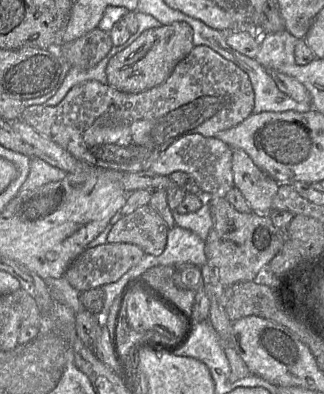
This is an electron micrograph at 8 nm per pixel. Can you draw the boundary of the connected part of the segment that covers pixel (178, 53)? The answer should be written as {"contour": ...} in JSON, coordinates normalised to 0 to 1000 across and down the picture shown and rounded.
{"contour":[[[549,53],[454,74],[336,152],[327,170],[333,213],[392,236],[460,228],[500,213],[596,122],[596,74],[577,56]]]}

